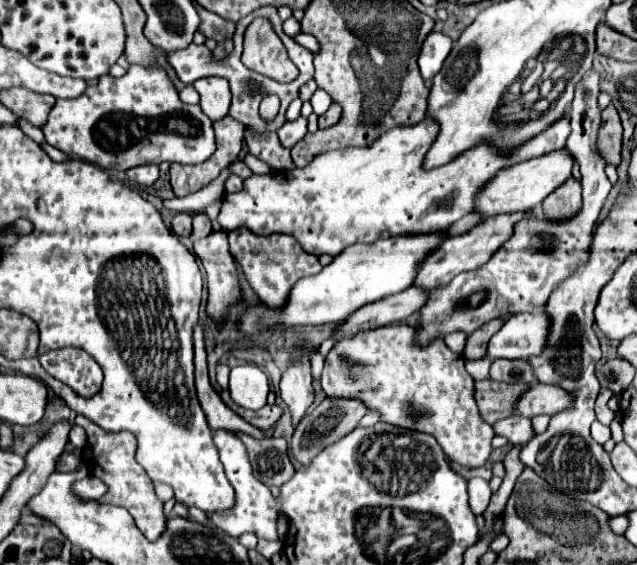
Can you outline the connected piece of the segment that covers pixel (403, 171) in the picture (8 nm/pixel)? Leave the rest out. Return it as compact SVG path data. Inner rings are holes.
M564 112L562 118L558 118L554 124L546 128L546 132L540 132L538 136L532 136L524 144L510 148L510 152L502 152L502 148L490 142L478 142L470 150L456 156L452 162L440 168L424 170L422 162L426 158L426 152L434 144L438 132L440 132L438 122L426 116L422 122L414 126L390 128L368 146L324 152L316 156L306 168L272 172L266 176L254 174L244 182L242 192L228 194L224 198L222 210L218 214L218 224L226 232L236 230L236 228L250 228L252 232L264 234L264 236L274 234L274 232L290 234L302 244L306 252L342 252L350 244L366 242L378 236L390 238L390 236L404 236L410 232L438 232L442 228L452 226L462 216L474 212L476 196L482 192L488 180L496 176L502 168L508 168L522 160L530 160L538 154L564 148L566 138L570 136L570 114Z

